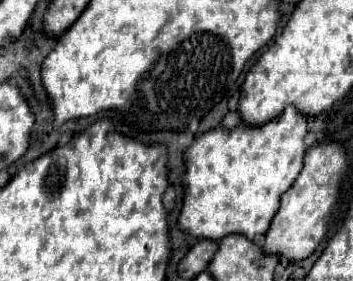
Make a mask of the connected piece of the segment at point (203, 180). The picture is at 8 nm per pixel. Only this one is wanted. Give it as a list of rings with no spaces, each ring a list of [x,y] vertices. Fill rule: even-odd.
[[[286,107],[276,119],[268,121],[262,127],[248,127],[240,123],[234,129],[216,127],[200,135],[184,153],[184,201],[178,217],[178,227],[198,239],[220,241],[226,235],[238,233],[248,237],[250,241],[258,241],[268,231],[270,221],[280,207],[280,197],[290,189],[290,185],[298,177],[298,171],[302,169],[306,131],[306,119],[294,107]]]

